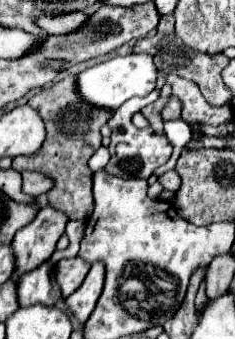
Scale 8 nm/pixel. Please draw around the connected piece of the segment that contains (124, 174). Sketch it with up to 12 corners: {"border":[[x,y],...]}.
{"border":[[159,89],[125,101],[107,121],[105,173],[149,179],[169,161],[167,137],[137,129],[131,115]]}

